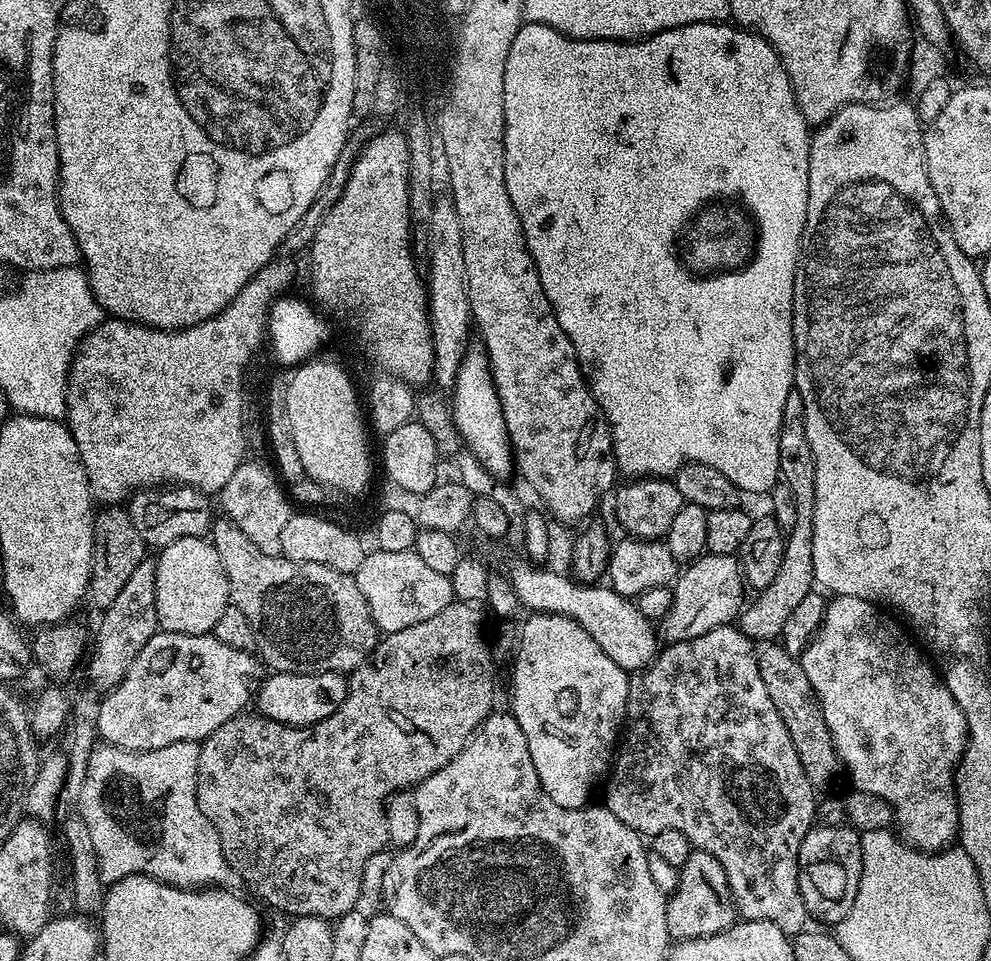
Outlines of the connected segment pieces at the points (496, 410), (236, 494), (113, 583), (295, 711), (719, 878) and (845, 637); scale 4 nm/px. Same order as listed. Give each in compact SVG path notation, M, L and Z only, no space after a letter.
M472 346L465 352L458 366L456 381L450 389L450 407L463 447L474 454L492 477L508 478L504 476L513 475L512 443L506 430L506 418L502 418L502 402L498 402L492 367L488 365L488 353L483 347Z
M240 464L230 477L230 482L226 482L224 489L218 493L218 504L220 500L224 507L223 515L238 526L238 530L242 530L242 534L246 534L246 538L250 538L250 542L262 550L262 554L278 556L282 546L282 530L286 527L290 509L281 481L273 473L272 476L260 464Z
M104 506L95 513L92 525L94 526L94 546L92 547L92 569L88 583L87 599L97 610L103 610L118 598L118 593L126 587L130 574L134 574L138 562L146 558L146 545L142 534L134 527L127 507Z
M272 672L271 675L261 683L259 692L254 697L259 715L277 720L283 724L295 724L307 726L317 724L324 720L334 710L342 706L342 702L348 693L347 679L341 673L282 673Z
M693 850L678 871L680 881L667 897L666 906L666 930L673 941L712 936L737 923L738 913L736 904L732 901L730 882L726 882L726 870L722 870L722 865L718 858L714 858L714 854Z
M832 596L827 601L824 610L824 620L820 629L812 637L811 642L804 647L804 652L798 658L802 670L806 670L806 678L810 678L810 686L815 690L818 702L822 706L822 714L826 718L826 726L830 730L830 738L834 742L837 761L848 771L852 779L851 787L857 792L874 794L882 803L888 805L894 821L895 831L905 845L921 852L943 852L957 839L960 830L960 811L956 801L956 767L964 753L968 741L968 727L962 710L958 710L958 702L954 702L954 694L945 686L941 673L934 667L933 661L923 656L912 645L912 640L887 616L887 611L881 610L871 600L854 598L853 596Z

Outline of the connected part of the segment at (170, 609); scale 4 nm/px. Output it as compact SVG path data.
M203 536L182 538L159 549L155 561L154 602L157 625L163 631L174 634L209 635L212 628L218 626L222 610L226 610L230 603L226 570L222 570L222 558L218 558L218 550L212 545L211 539Z

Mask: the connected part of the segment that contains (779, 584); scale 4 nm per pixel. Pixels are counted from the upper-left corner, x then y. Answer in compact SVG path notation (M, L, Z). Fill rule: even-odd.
M793 390L786 398L786 410L782 414L782 426L778 434L778 466L779 479L790 486L790 494L794 494L794 502L798 506L798 518L794 518L794 526L787 529L784 536L784 557L782 566L778 566L778 574L774 574L774 582L759 593L760 596L752 605L741 611L738 627L754 642L772 642L783 637L786 618L796 609L798 602L813 591L812 567L814 566L814 450L810 450L810 438L806 438L806 422L804 421L804 403L802 394Z

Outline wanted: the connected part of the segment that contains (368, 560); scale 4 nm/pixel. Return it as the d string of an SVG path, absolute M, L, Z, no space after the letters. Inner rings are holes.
M379 550L367 553L355 572L356 585L362 590L362 598L366 598L366 606L372 615L372 621L381 633L387 634L406 630L406 626L418 626L418 622L426 622L426 618L434 618L442 610L446 610L448 604L453 603L452 577L446 574L437 574L431 566L426 566L422 558L418 558L415 550L402 554L390 554Z

